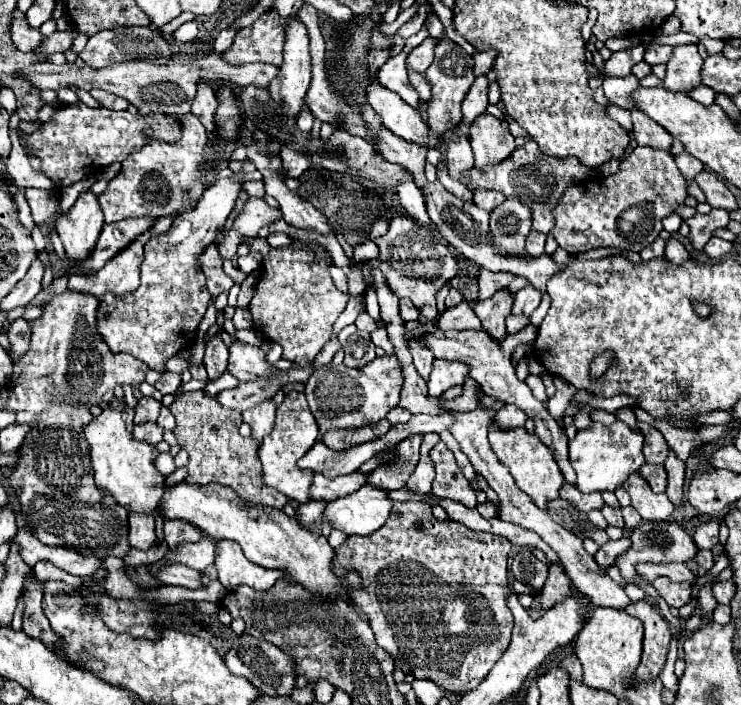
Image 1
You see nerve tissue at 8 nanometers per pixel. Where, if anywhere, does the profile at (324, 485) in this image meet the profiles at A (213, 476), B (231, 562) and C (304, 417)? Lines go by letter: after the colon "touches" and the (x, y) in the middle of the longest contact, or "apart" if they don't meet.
A: apart
B: apart
C: touches (309, 487)

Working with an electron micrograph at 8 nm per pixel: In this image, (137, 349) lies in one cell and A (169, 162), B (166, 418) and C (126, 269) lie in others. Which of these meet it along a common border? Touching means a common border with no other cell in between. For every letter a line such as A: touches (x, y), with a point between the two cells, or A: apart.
A: touches (197, 201)
B: apart
C: touches (141, 262)

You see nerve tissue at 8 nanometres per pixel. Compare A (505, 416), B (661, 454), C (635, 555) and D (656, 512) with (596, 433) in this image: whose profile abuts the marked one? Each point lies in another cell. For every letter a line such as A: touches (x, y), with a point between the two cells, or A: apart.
A: apart
B: touches (642, 445)
C: apart
D: touches (628, 476)

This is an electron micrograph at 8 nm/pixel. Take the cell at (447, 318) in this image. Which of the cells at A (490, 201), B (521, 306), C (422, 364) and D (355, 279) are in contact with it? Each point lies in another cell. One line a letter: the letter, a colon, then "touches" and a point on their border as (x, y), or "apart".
A: apart
B: apart
C: apart
D: apart

